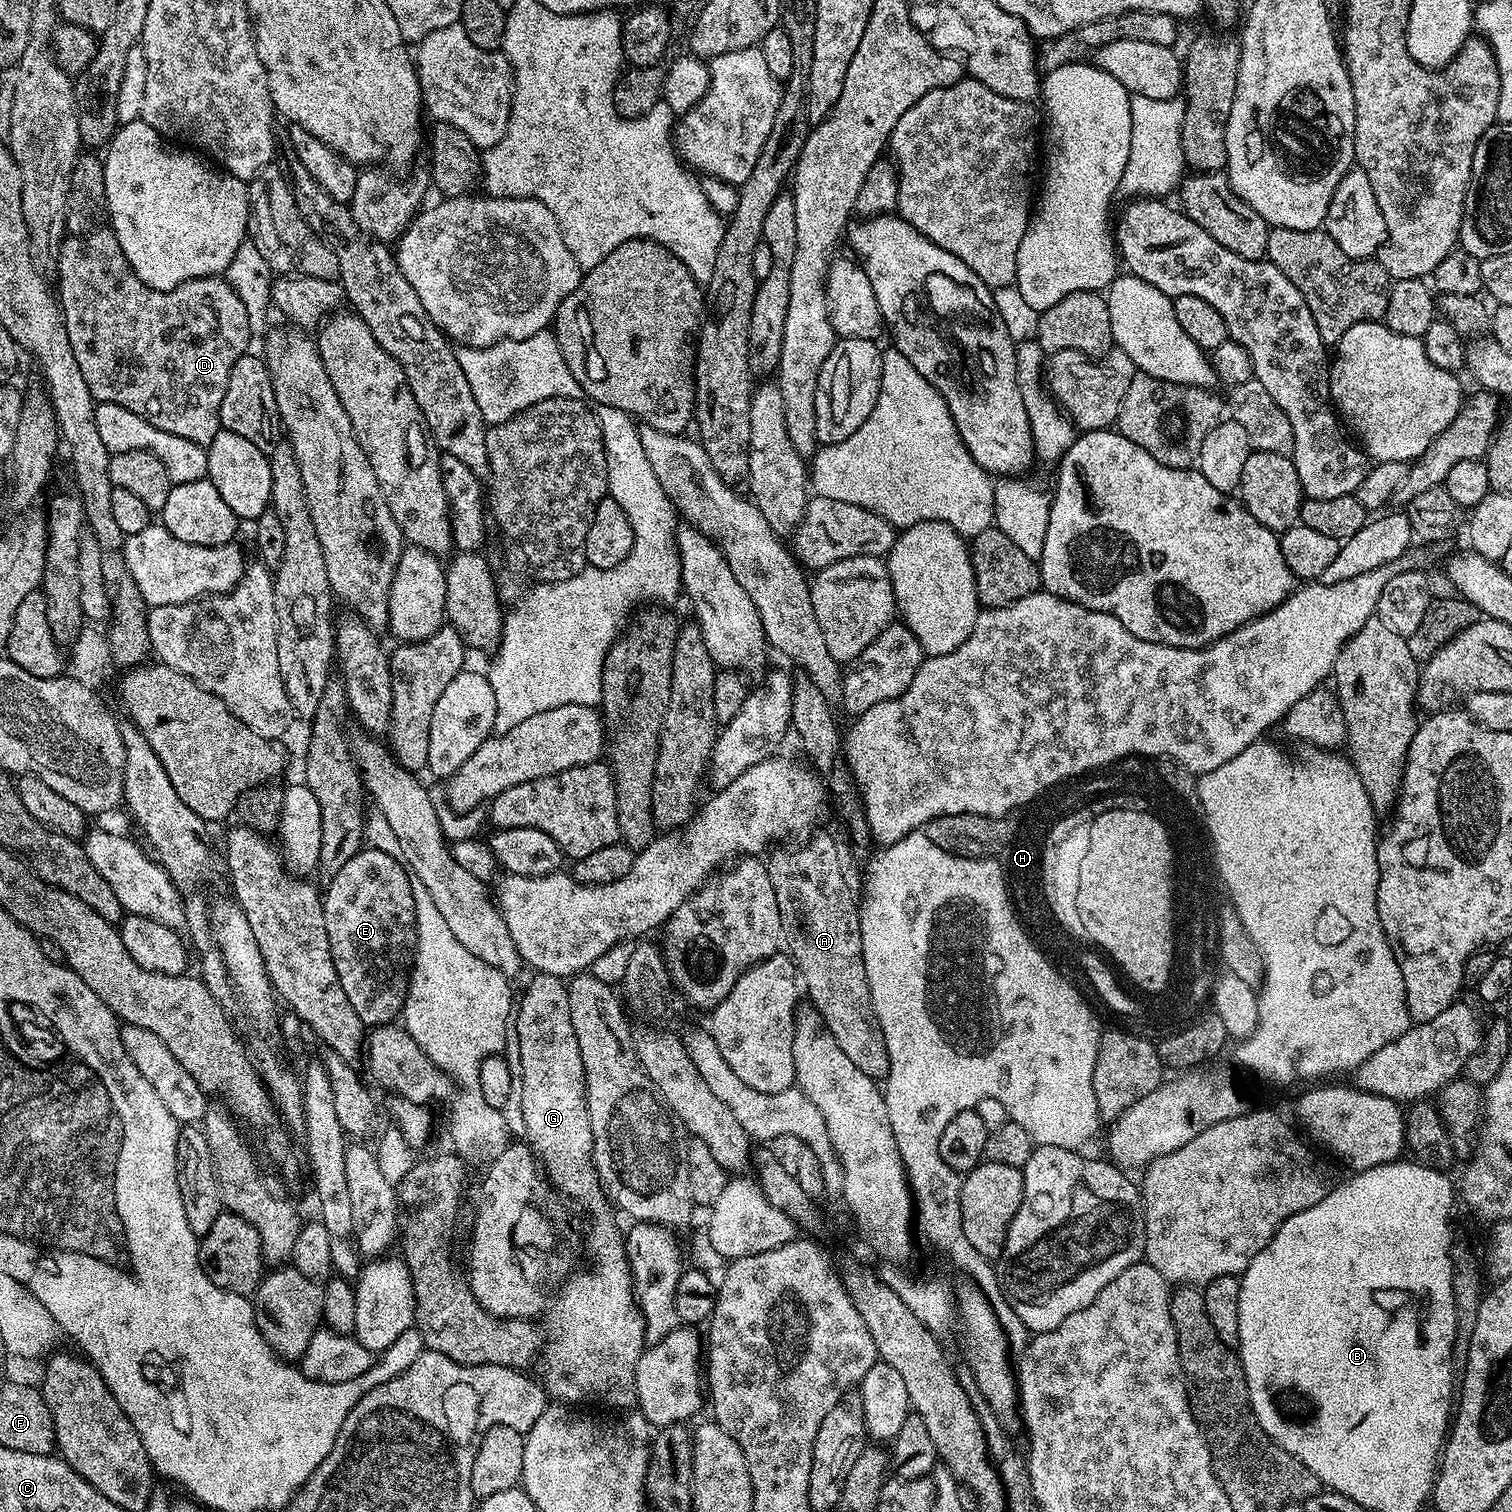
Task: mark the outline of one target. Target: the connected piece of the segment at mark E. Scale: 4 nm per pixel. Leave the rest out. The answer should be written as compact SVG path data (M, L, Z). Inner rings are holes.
M367 848L356 852L338 874L331 876L322 899L326 938L330 938L330 958L334 958L338 982L342 982L342 990L346 990L346 998L350 998L350 1006L354 1006L354 1014L358 1014L360 1021L365 1026L379 1026L393 1023L404 1011L410 965L414 959L416 915L407 867L395 855L392 857L380 848Z

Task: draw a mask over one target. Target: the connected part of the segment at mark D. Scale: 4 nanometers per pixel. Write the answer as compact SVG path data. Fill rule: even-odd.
M101 226L93 229L84 235L69 235L64 243L60 245L55 253L56 260L56 284L54 280L54 292L58 297L60 306L60 314L64 318L66 326L66 338L70 338L70 350L74 350L74 362L78 362L78 370L82 370L82 378L86 378L86 386L90 386L90 394L92 399L102 404L113 404L114 406L122 406L126 410L130 410L134 414L138 414L138 418L146 418L146 422L150 422L150 426L158 426L158 430L166 430L166 434L178 434L178 438L190 438L190 442L194 442L198 446L202 446L207 450L210 442L214 442L214 434L218 434L222 429L220 426L220 411L222 410L222 397L226 394L226 382L230 382L230 370L234 366L234 362L238 362L238 358L242 358L249 351L248 338L253 335L250 328L250 322L247 321L246 307L243 306L241 298L220 276L203 276L197 280L187 280L178 286L174 286L170 290L163 292L162 290L154 290L150 286L146 286L146 282L142 282L138 278L138 274L134 274L134 270L130 266L130 262L126 262L126 254L122 254L122 246L118 246L118 238L113 234L111 227Z

